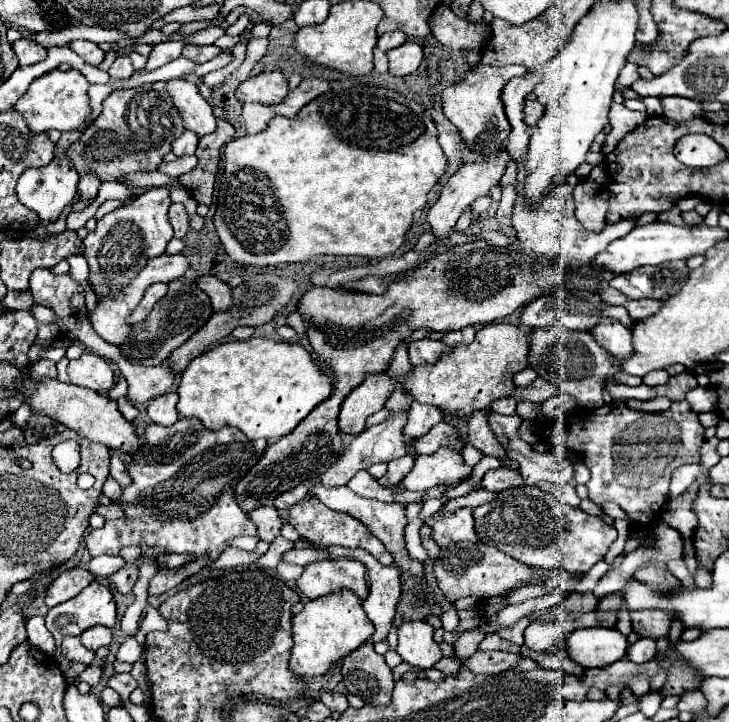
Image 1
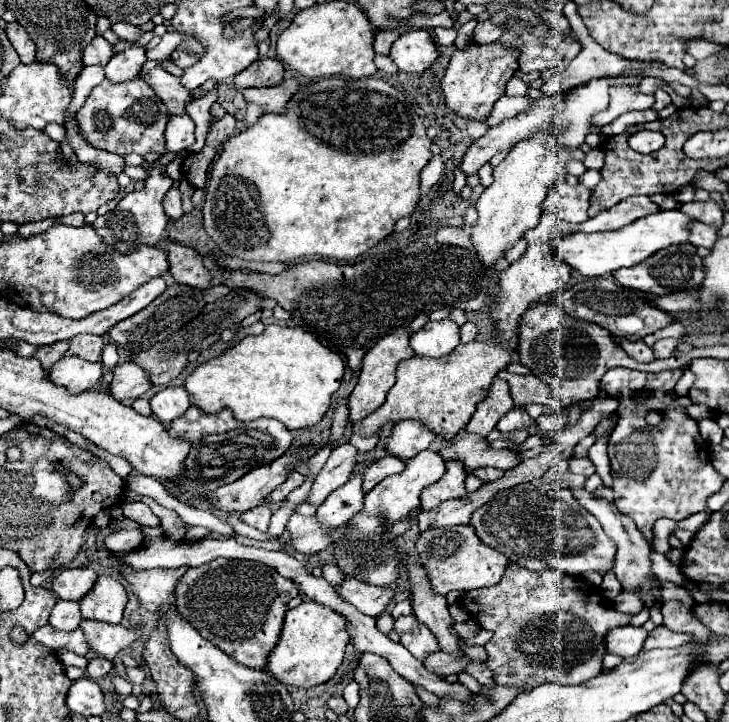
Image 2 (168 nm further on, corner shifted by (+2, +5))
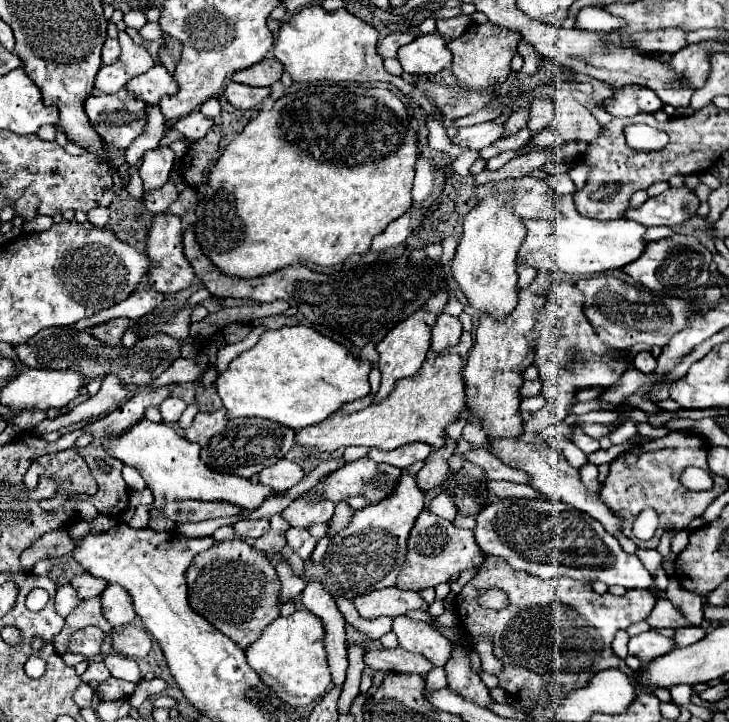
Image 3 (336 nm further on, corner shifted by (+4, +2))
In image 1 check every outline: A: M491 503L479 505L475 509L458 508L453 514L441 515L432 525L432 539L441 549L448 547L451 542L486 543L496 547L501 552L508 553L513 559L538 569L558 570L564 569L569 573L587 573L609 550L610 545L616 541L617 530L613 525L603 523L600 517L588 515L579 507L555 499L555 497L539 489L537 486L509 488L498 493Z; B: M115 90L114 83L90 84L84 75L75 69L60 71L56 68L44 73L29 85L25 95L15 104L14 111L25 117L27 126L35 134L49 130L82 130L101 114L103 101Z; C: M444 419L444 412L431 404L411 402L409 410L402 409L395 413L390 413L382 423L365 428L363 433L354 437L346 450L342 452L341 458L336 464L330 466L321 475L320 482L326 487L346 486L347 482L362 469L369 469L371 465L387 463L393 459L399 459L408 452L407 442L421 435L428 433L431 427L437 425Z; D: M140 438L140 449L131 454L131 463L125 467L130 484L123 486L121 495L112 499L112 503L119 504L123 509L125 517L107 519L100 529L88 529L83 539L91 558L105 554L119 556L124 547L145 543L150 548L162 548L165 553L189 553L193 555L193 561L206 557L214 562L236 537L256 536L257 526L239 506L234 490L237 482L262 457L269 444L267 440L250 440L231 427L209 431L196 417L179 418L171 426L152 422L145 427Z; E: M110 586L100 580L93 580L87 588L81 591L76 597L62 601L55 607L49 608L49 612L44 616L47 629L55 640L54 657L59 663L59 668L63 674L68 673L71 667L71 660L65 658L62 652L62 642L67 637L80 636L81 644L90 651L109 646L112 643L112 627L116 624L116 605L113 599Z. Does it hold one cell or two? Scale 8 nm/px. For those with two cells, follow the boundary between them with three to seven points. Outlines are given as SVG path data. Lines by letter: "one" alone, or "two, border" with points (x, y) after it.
A: two, border (474, 509), (472, 511), (474, 531), (480, 541)
B: two, border (90, 84), (87, 95), (91, 112), (84, 123), (85, 125)
C: two, border (408, 410), (407, 419), (402, 428), (406, 443)
D: one
E: two, border (110, 628), (97, 624), (89, 626), (79, 635)

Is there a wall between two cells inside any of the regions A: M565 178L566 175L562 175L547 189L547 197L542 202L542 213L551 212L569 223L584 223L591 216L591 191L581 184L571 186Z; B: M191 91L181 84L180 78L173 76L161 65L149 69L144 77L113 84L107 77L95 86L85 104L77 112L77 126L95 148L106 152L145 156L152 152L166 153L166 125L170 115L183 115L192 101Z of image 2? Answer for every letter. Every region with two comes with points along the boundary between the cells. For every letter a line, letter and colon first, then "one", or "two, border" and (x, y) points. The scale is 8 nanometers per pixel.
A: one
B: two, border (144, 77), (143, 79), (170, 114)

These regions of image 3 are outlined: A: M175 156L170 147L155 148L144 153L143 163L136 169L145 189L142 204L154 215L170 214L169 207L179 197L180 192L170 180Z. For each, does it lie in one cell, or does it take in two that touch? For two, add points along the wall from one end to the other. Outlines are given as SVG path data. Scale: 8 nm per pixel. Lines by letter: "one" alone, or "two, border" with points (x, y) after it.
A: two, border (170, 180), (163, 186), (145, 194)

